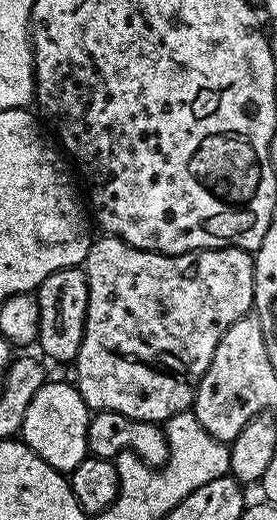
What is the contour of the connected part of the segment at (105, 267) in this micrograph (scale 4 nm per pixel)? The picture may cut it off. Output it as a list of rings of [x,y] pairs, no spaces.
[[[102,235],[91,244],[84,262],[88,279],[88,311],[84,339],[80,343],[80,351],[76,368],[78,378],[76,384],[84,403],[92,411],[110,410],[120,415],[130,416],[133,420],[165,423],[169,417],[177,413],[187,412],[193,406],[194,396],[198,390],[204,371],[208,371],[208,363],[212,363],[212,355],[216,355],[216,347],[220,339],[224,339],[224,331],[236,323],[236,319],[247,316],[254,307],[254,258],[244,249],[198,249],[195,253],[156,253],[152,249],[137,249],[124,243],[118,237]]]

